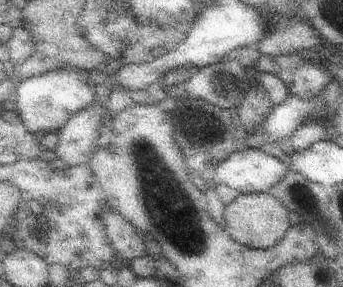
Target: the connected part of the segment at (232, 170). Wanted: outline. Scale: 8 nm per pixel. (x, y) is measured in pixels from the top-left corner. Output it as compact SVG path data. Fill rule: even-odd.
M243 146L218 165L213 182L227 184L244 194L269 193L289 169L288 164L265 151Z

